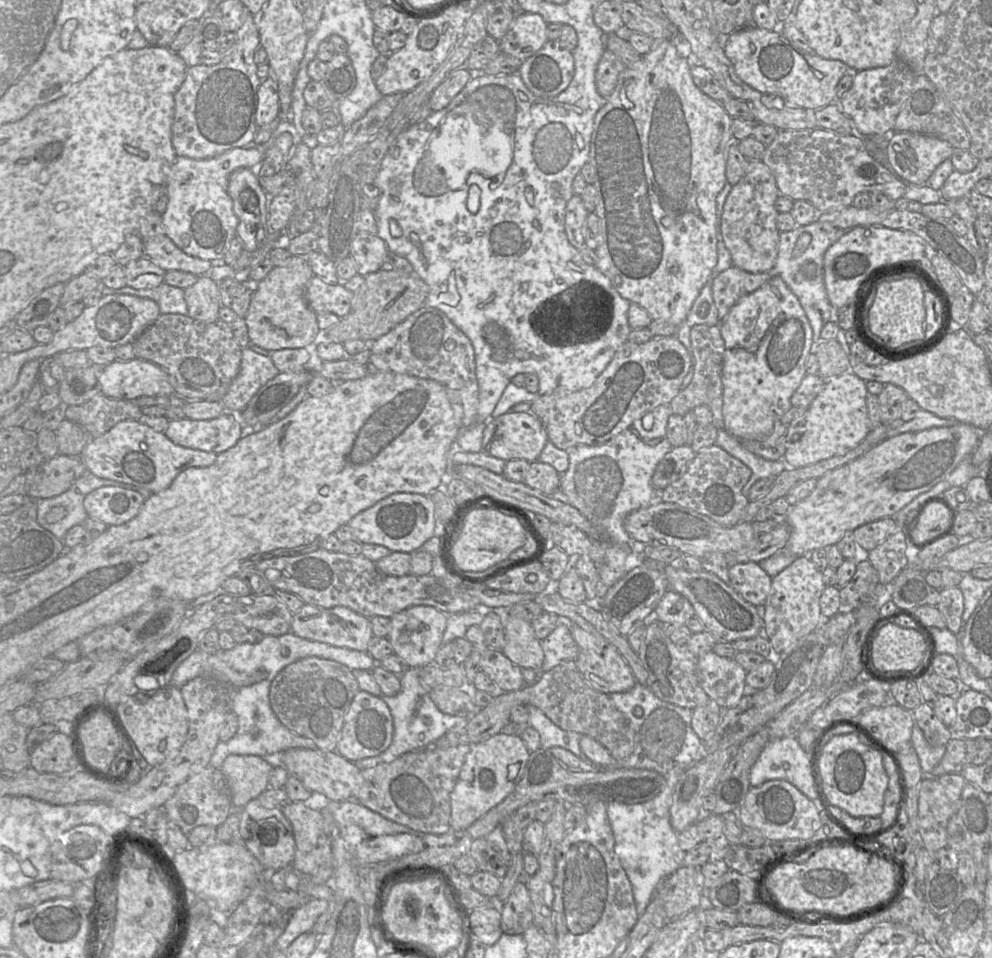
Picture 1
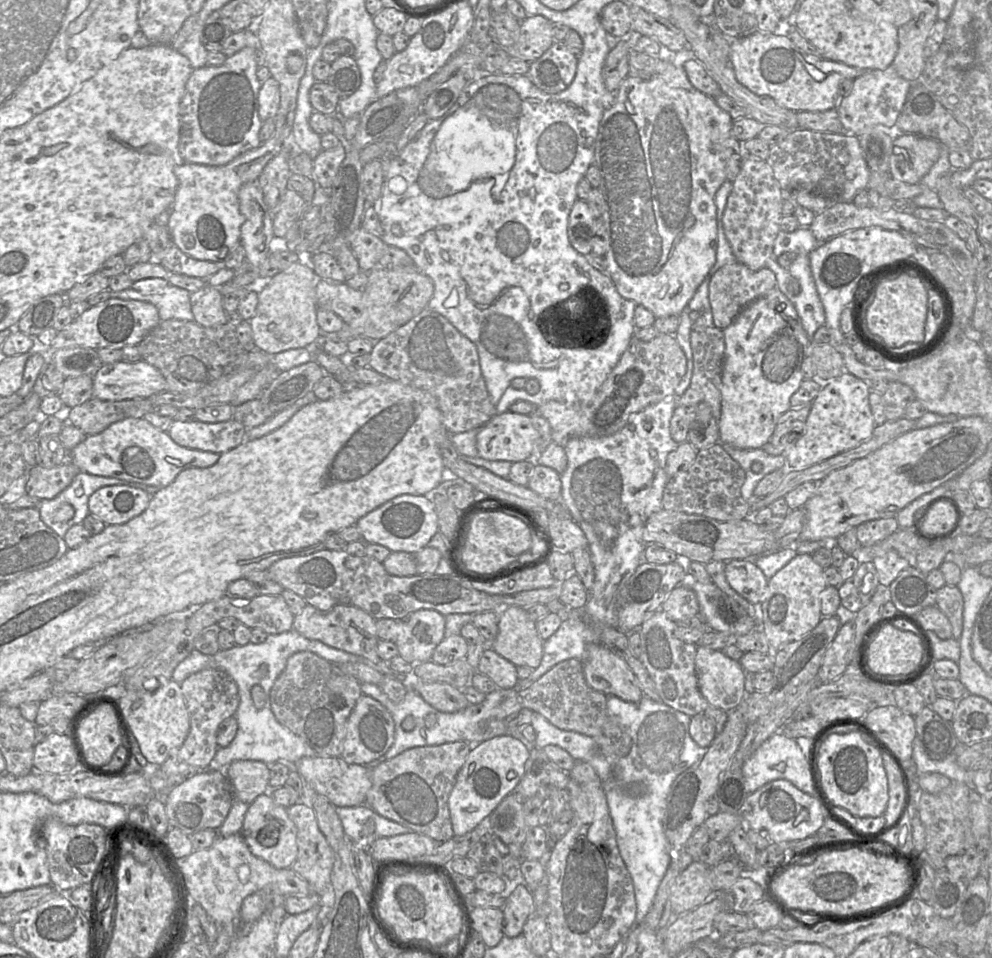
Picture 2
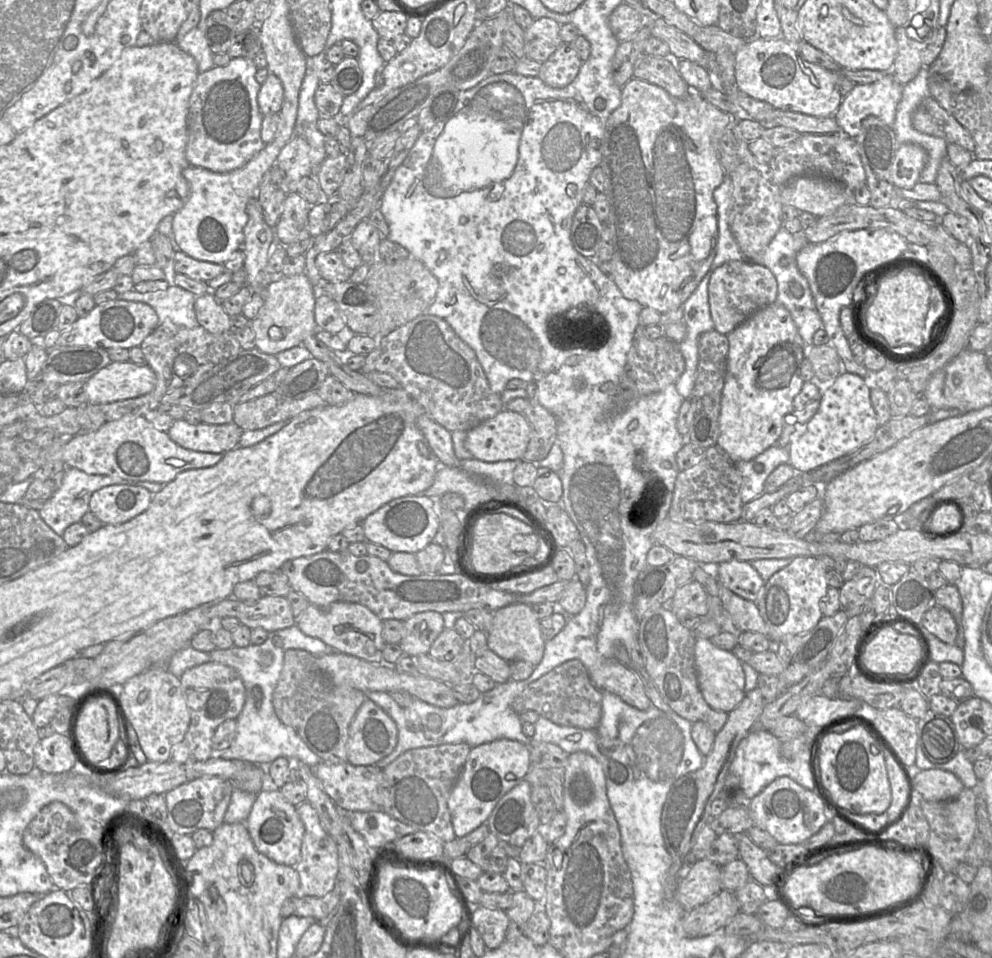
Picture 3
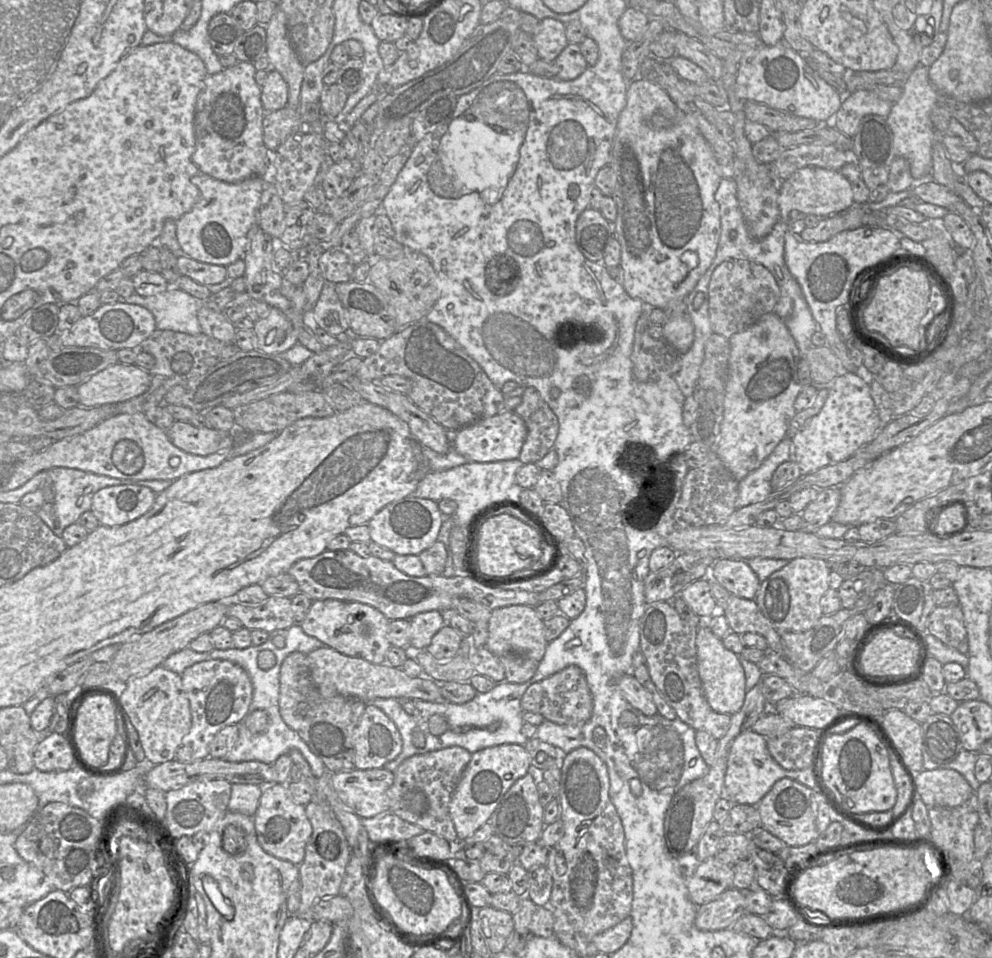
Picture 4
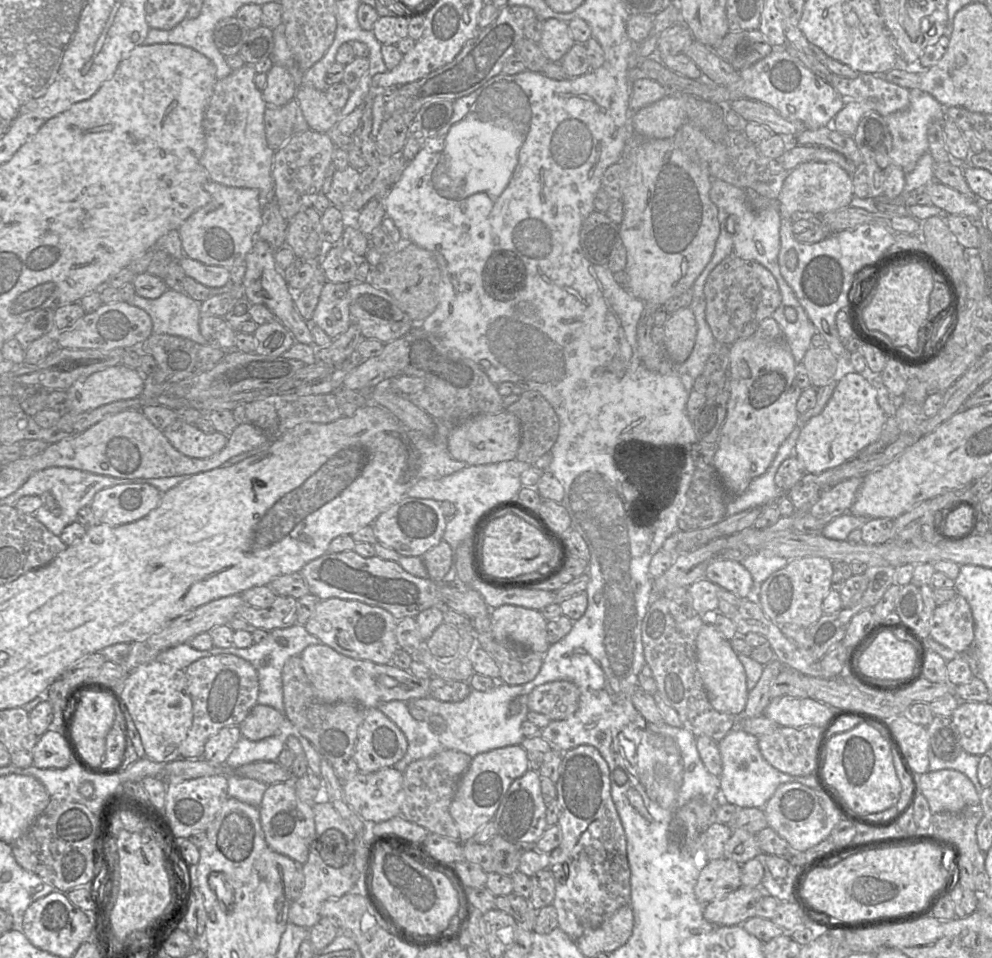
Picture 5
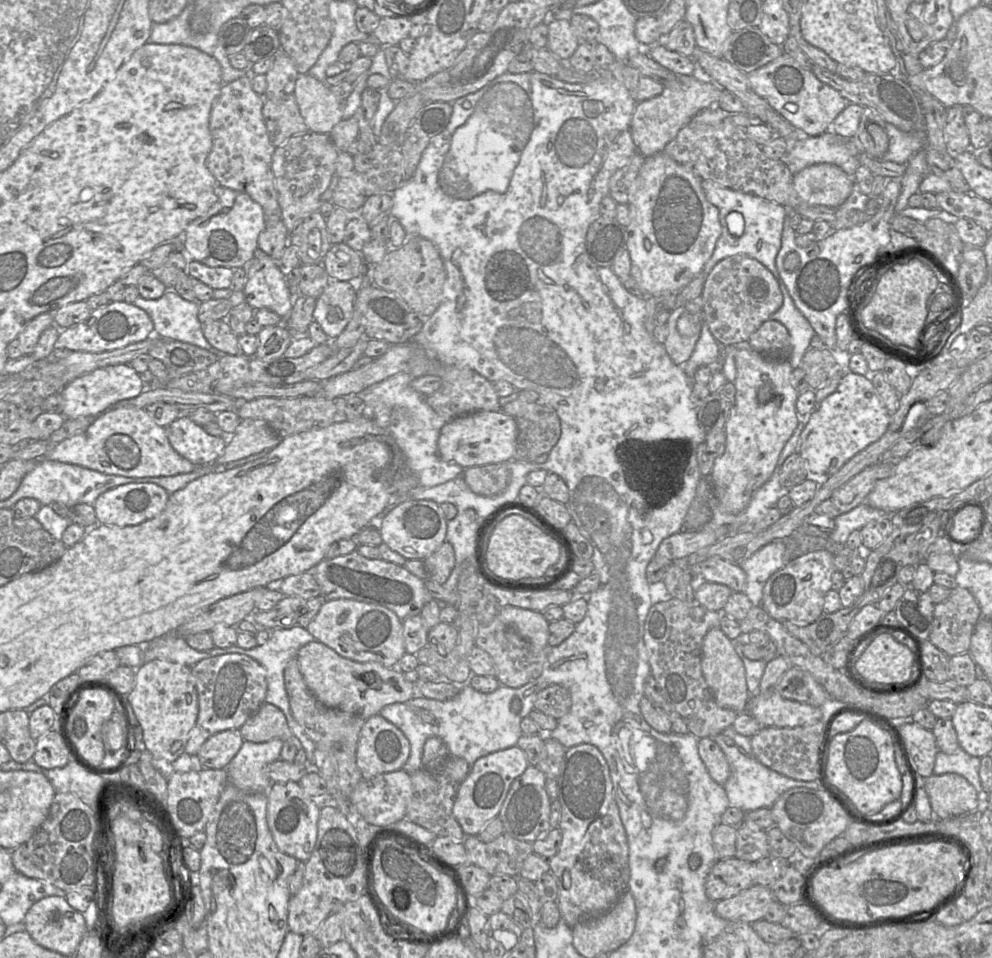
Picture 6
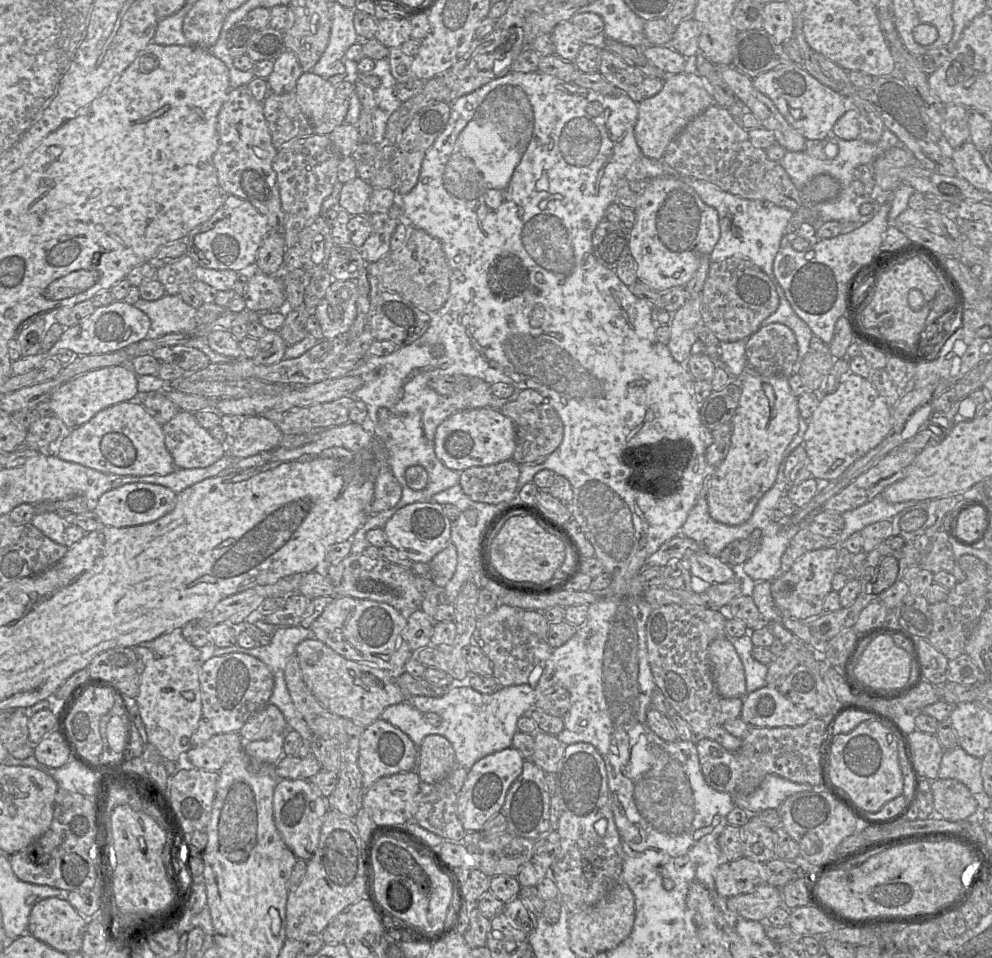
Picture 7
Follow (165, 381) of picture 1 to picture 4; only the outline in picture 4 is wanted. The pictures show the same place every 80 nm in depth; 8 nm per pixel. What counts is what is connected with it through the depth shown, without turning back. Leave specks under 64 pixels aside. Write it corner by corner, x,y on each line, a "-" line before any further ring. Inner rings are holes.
116,363
77,386
79,406
117,404
142,395
151,384
149,372
136,364

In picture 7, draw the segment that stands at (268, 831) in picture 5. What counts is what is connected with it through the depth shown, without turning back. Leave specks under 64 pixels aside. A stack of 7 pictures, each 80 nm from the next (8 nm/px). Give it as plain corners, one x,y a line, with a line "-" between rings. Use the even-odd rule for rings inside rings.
281,779
277,782
273,794
274,822
282,840
297,859
308,861
313,856
327,811
327,798
315,791
308,780

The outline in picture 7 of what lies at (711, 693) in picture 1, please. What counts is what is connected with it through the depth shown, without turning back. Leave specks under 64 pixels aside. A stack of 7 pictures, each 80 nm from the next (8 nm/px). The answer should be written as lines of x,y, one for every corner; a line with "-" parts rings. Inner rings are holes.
728,637
713,640
708,657
719,694
724,698
743,699
748,694
744,667
732,641

